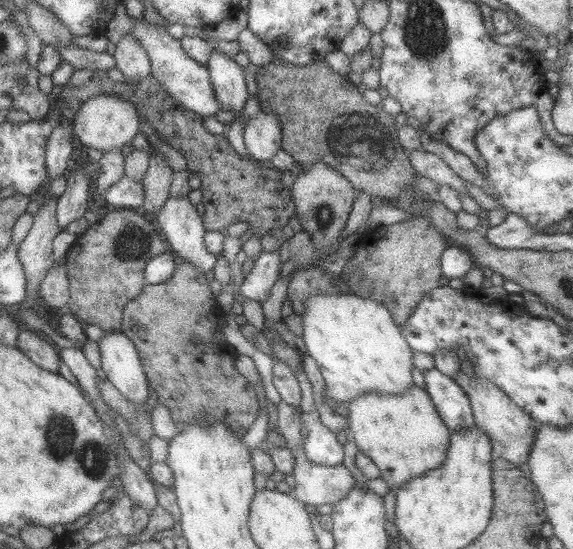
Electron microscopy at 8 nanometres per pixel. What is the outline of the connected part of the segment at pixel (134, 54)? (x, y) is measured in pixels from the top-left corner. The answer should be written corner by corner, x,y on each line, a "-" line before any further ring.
128,33
115,44
113,59
114,67
123,74
126,81
139,82
150,75
150,61
148,60
147,54
144,52
144,48
140,43
136,42
134,37
130,37

